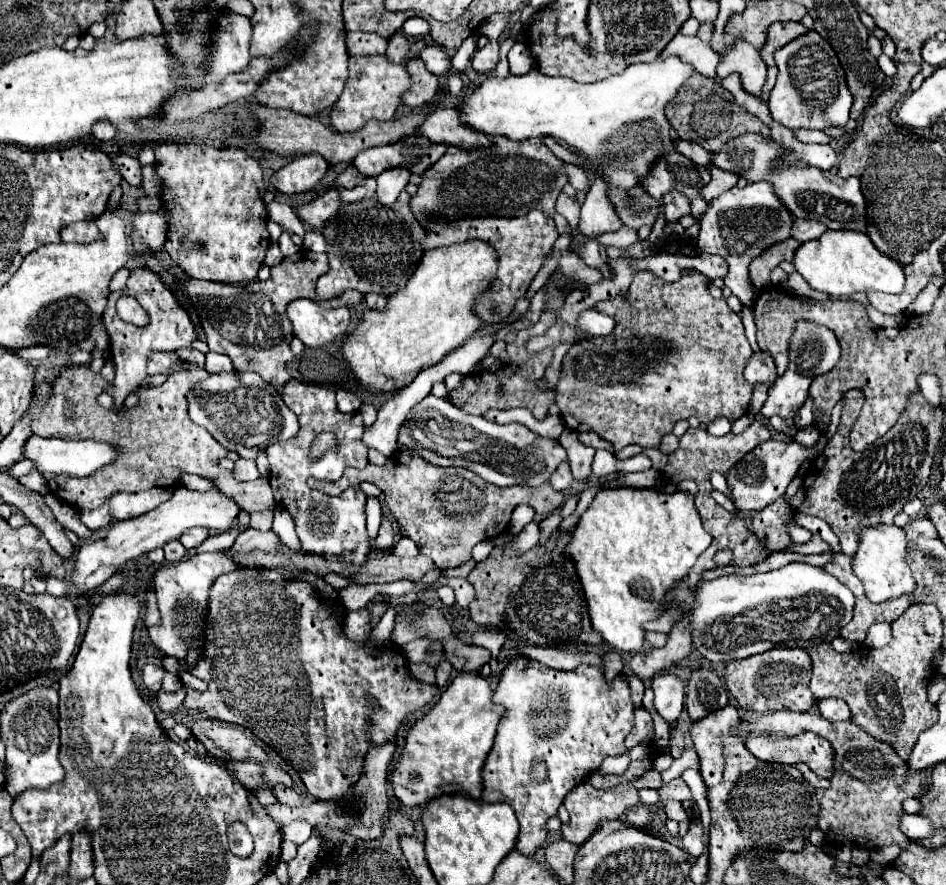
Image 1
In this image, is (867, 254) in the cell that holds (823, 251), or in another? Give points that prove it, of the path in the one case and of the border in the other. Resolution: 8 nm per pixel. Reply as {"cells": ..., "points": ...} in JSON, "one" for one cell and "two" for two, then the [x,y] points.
{"cells":"one","points":[[845,248]]}

